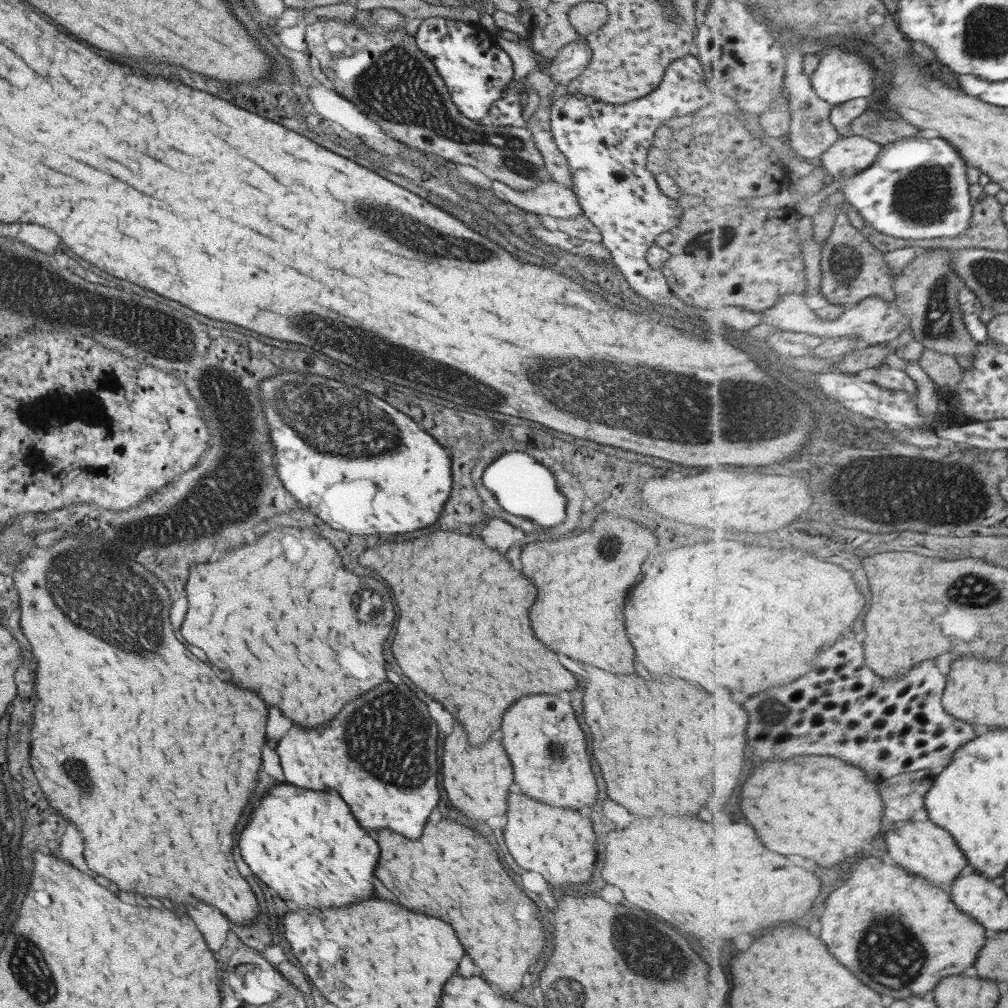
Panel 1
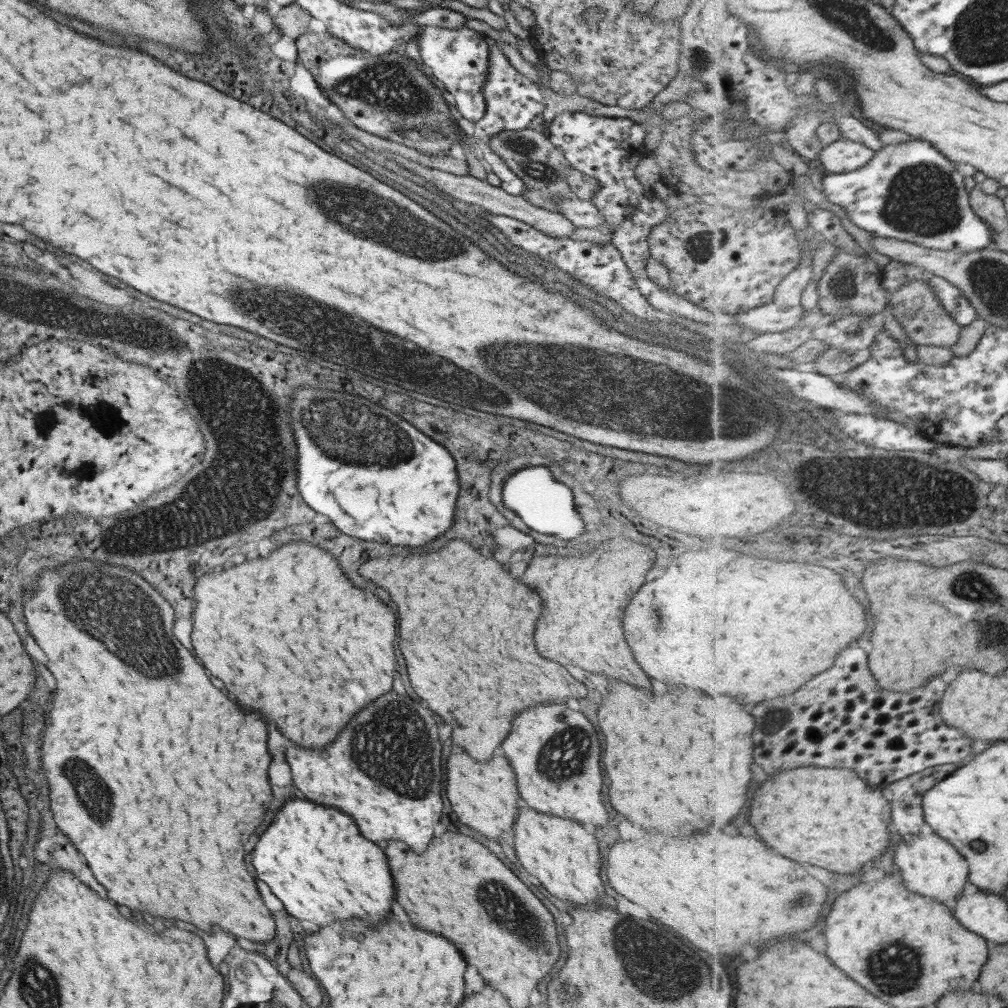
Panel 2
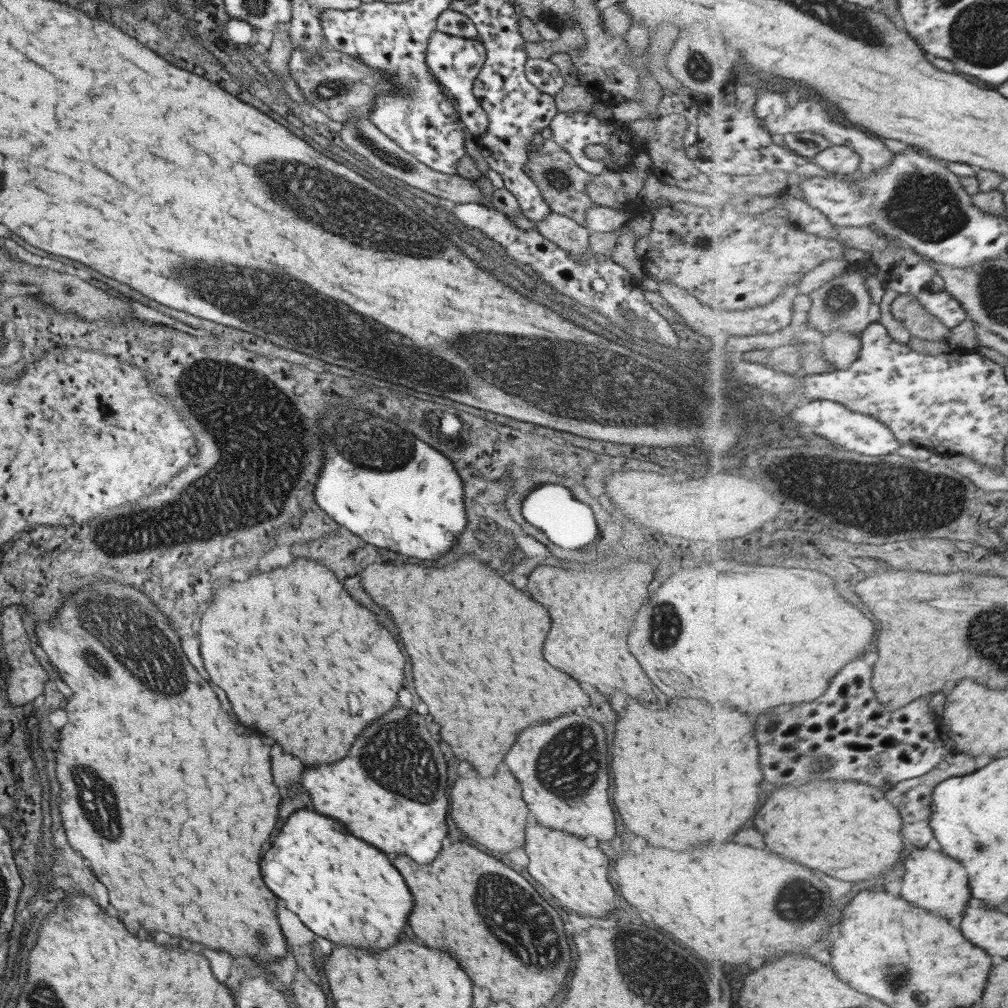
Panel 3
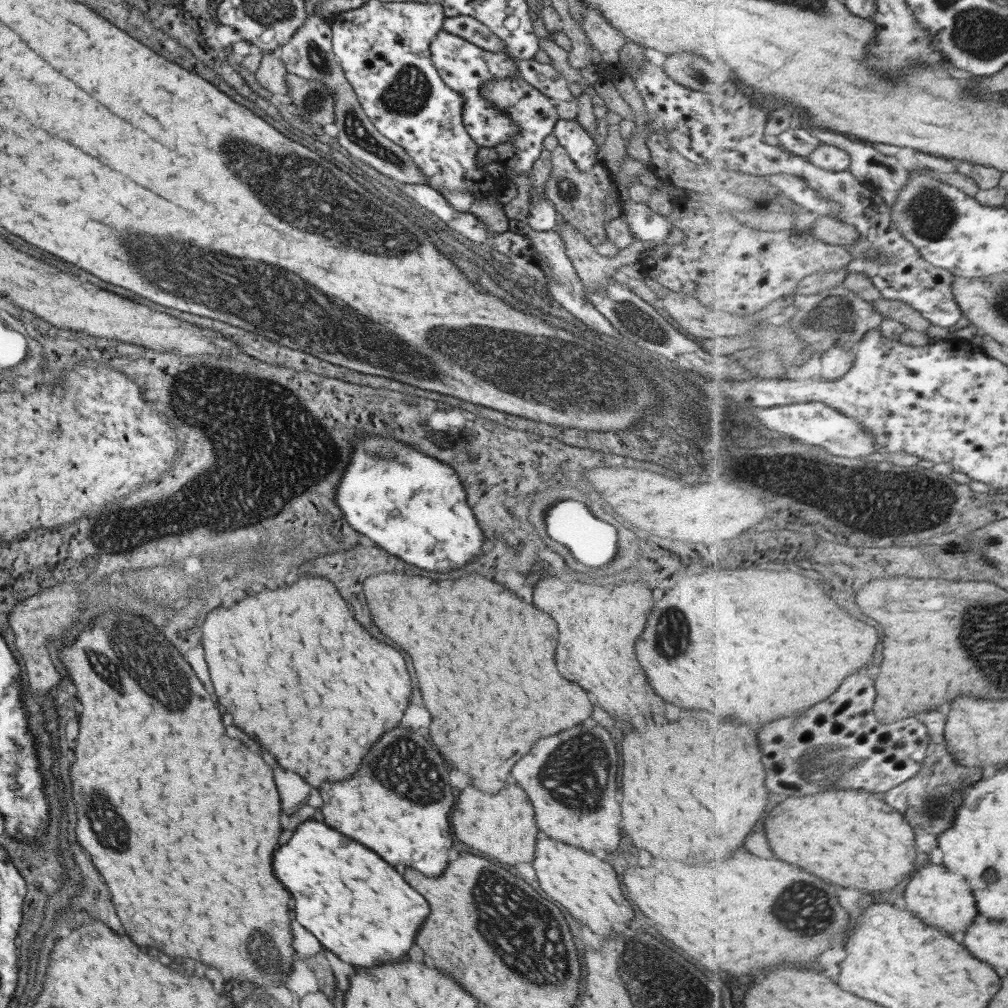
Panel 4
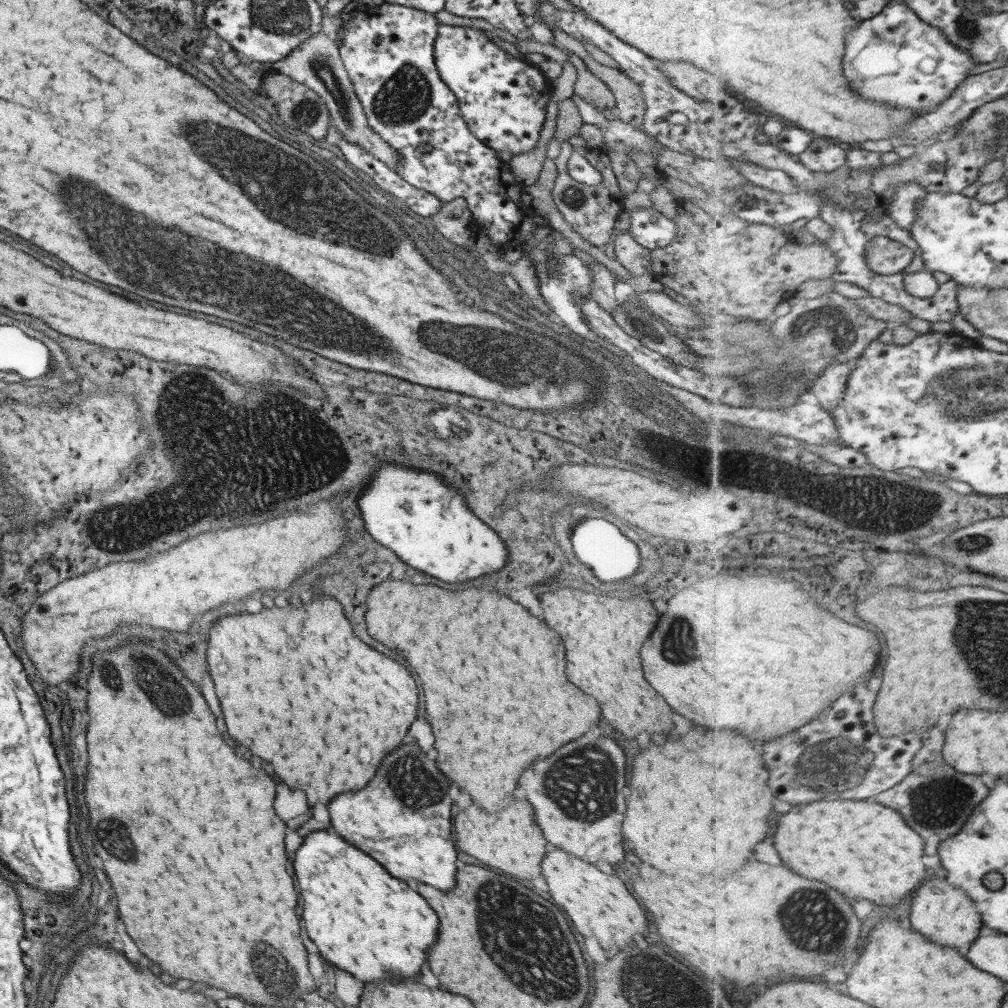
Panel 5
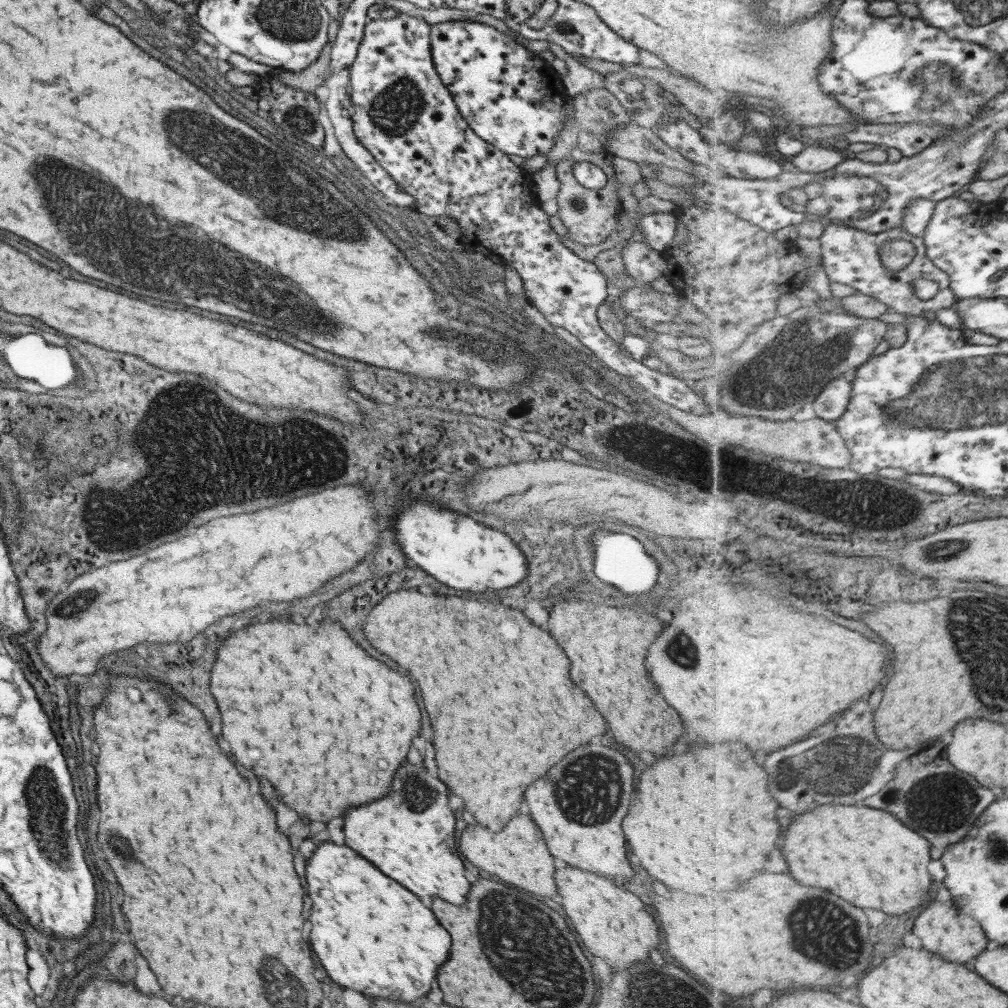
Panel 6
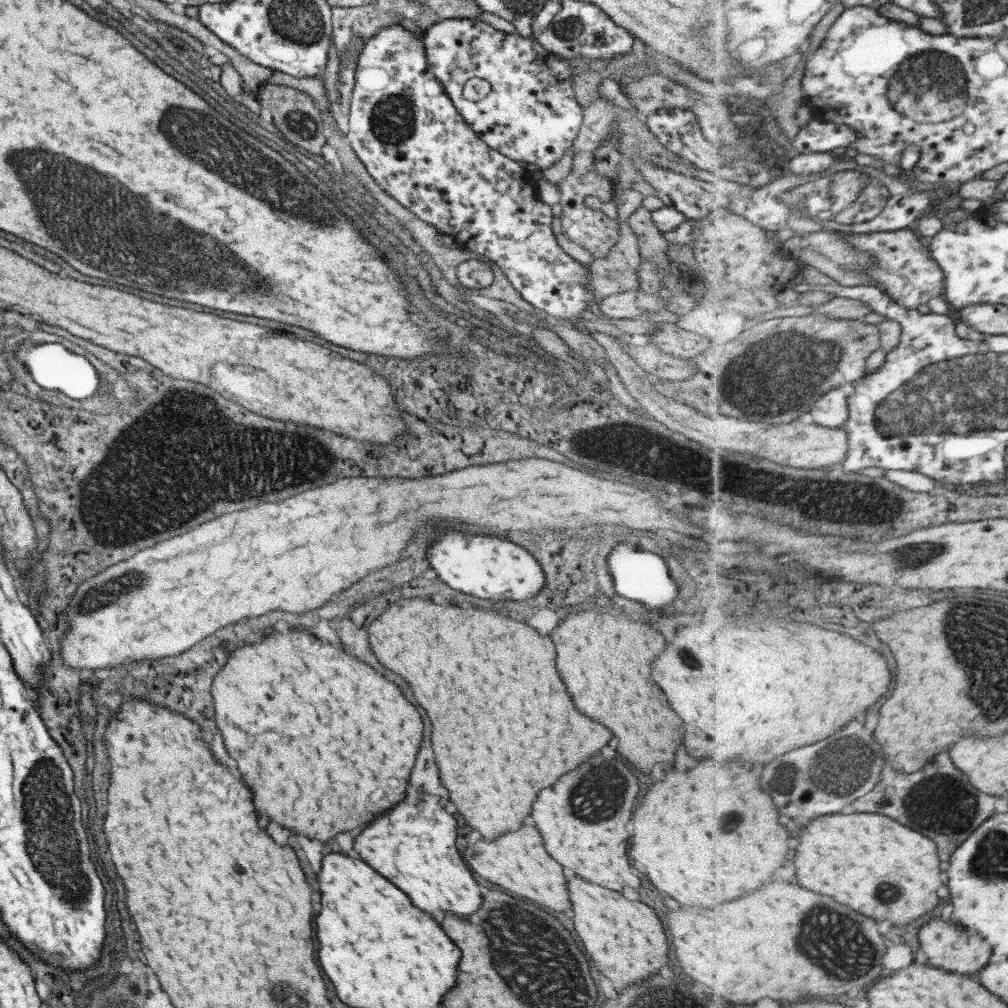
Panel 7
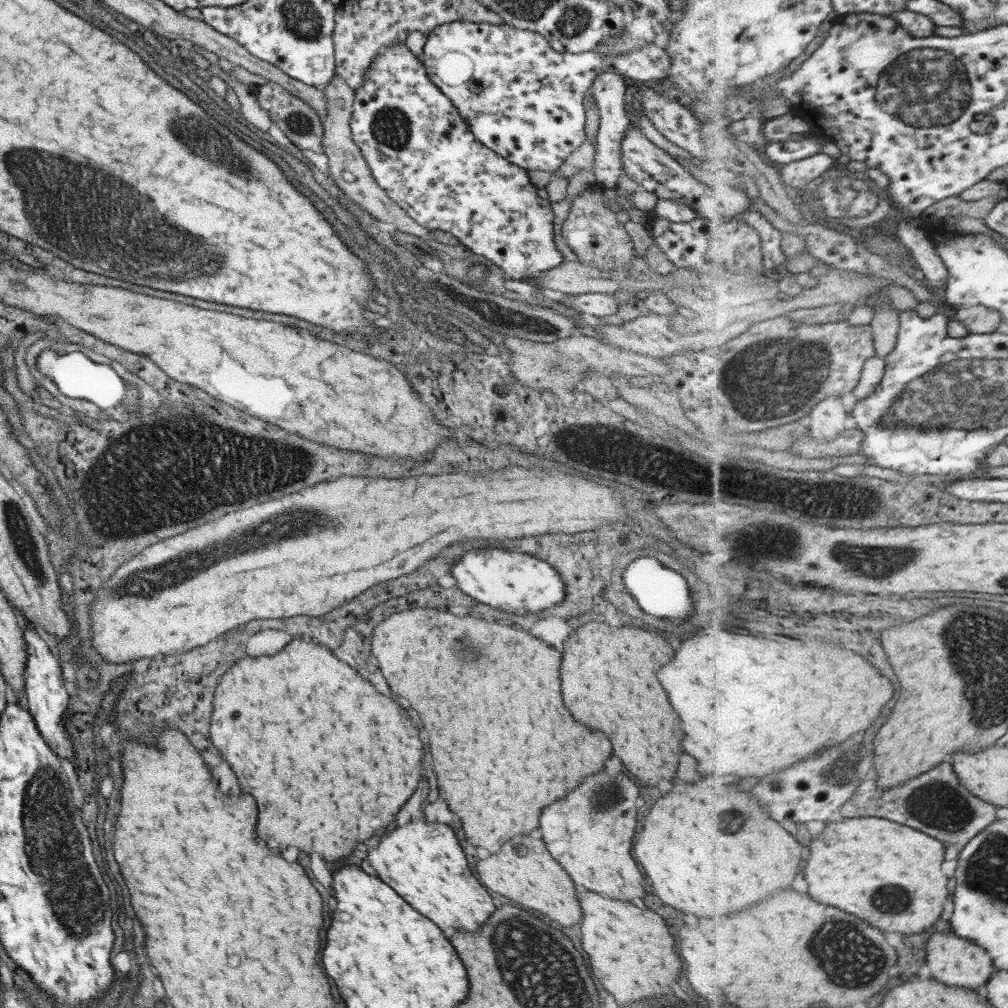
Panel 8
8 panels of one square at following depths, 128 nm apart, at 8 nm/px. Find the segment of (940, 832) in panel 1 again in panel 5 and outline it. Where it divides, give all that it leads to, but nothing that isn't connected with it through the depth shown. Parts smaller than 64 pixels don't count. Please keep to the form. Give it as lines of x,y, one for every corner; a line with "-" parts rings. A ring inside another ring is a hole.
931,877
927,884
920,886
913,895
912,913
909,917
917,932
925,934
929,940
949,946
949,948
971,948
971,944
979,938
985,927
978,906
975,901
955,884
951,884
947,877

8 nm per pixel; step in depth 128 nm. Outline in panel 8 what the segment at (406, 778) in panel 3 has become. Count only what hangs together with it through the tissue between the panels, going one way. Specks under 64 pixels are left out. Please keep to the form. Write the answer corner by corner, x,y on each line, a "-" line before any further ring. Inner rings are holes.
415,820
403,828
395,828
387,838
379,840
377,848
369,850
367,860
375,868
377,878
395,890
411,908
437,924
447,938
455,930
479,930
495,908
486,888
471,876
467,860
451,828
445,824

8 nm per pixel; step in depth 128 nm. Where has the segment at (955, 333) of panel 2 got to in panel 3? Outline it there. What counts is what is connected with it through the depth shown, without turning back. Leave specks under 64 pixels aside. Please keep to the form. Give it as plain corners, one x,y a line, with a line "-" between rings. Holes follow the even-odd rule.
899,294
893,302
892,312
911,332
912,336
931,341
949,341
953,330
944,324
926,308
911,298
906,304
906,294

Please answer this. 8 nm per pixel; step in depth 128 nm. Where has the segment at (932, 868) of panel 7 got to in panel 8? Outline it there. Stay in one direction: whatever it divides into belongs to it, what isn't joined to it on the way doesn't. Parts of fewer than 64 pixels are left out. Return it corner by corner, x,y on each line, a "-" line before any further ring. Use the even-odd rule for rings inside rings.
873,816
829,822
818,836
808,846
811,858
805,868
809,892
817,902
861,916
885,932
919,934
941,918
951,892
949,876
941,868
946,845
942,840

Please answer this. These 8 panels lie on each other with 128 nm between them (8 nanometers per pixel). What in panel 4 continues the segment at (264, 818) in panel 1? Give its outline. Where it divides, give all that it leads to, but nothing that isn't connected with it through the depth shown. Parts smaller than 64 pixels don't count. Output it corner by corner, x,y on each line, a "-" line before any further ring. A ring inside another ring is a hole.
310,818
297,826
289,842
275,852
271,864
277,880
287,888
287,892
291,892
295,900
295,920
309,930
325,946
325,950
353,966
369,968
377,964
391,964
403,958
429,912
427,902
413,888
409,888
389,864
379,860
379,856
358,842
350,838
347,840
347,836
327,828
319,820
313,822

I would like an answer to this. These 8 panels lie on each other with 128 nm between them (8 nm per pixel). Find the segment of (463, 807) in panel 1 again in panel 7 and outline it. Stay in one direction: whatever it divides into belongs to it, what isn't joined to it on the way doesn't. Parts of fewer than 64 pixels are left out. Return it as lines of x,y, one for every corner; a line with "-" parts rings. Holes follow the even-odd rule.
523,826
515,832
499,836
493,842
477,840
475,844
465,848
463,860
475,874
479,874
491,884
497,884
497,888
501,886
515,896
523,896
555,912
563,912
569,908
569,898
567,898
561,865
557,864
546,850
543,850
541,836
531,826

